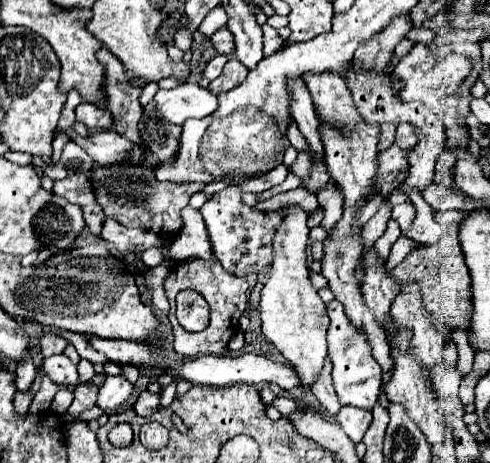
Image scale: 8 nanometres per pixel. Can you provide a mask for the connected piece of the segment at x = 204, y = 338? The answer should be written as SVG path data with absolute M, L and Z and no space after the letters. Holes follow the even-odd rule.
M189 257L189 259L181 259L181 261L171 261L171 271L167 273L165 277L165 293L167 293L167 299L171 303L171 311L169 311L169 321L173 325L174 335L174 350L177 351L177 355L181 357L187 357L187 359L193 359L197 355L225 355L229 351L229 341L231 337L237 333L239 329L239 317L241 313L245 311L247 307L247 291L253 289L257 283L257 273L251 273L247 277L237 277L237 275L231 275L227 273L219 261L213 257L213 265L207 265L203 259L199 257ZM185 287L191 287L195 291L199 291L209 307L211 307L211 323L205 331L201 333L191 333L185 331L177 319L175 319L175 295L185 289Z

